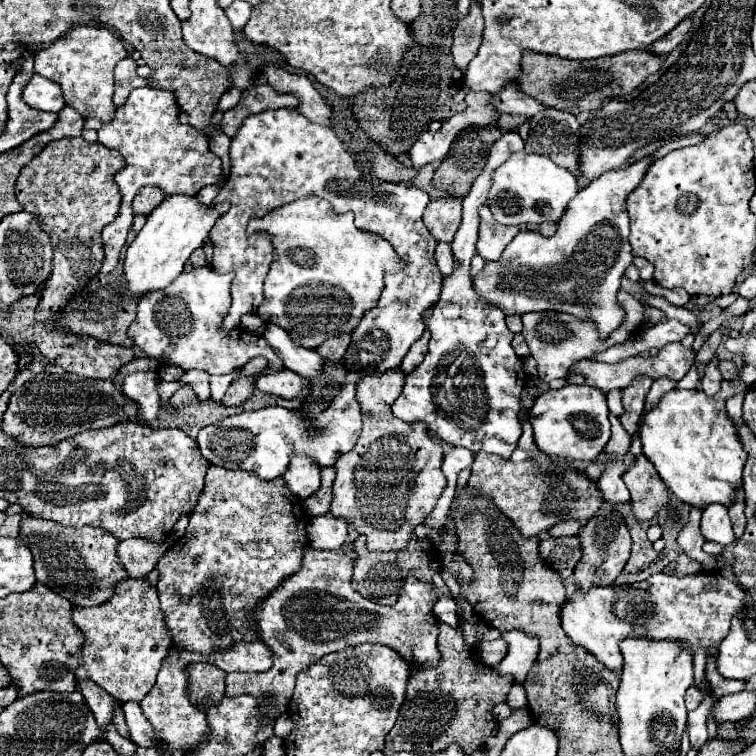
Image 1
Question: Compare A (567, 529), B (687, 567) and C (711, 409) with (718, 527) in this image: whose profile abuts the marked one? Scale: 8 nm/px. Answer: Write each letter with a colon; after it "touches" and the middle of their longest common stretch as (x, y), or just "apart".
A: apart
B: apart
C: touches (718, 503)

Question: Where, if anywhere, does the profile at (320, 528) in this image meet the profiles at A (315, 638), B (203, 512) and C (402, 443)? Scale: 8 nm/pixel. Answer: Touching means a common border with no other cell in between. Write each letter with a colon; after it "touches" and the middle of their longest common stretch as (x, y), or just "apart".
A: touches (323, 549)
B: touches (306, 532)
C: touches (339, 517)

